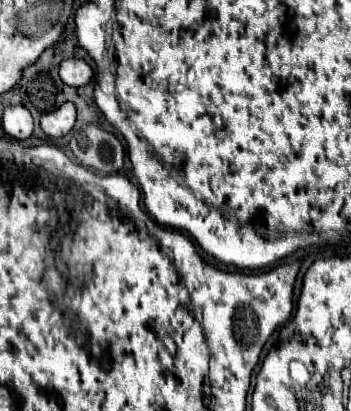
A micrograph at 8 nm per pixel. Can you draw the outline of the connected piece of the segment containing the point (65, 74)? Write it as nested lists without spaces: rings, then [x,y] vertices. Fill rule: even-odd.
[[[71,58],[71,60],[61,62],[59,76],[67,86],[79,88],[79,86],[85,86],[93,78],[93,68],[85,60]]]

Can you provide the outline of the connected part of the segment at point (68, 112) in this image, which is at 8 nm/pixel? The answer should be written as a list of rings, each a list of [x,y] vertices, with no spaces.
[[[65,102],[61,108],[41,116],[41,128],[47,136],[61,138],[71,132],[71,128],[75,126],[75,118],[77,118],[75,106],[71,102]]]

